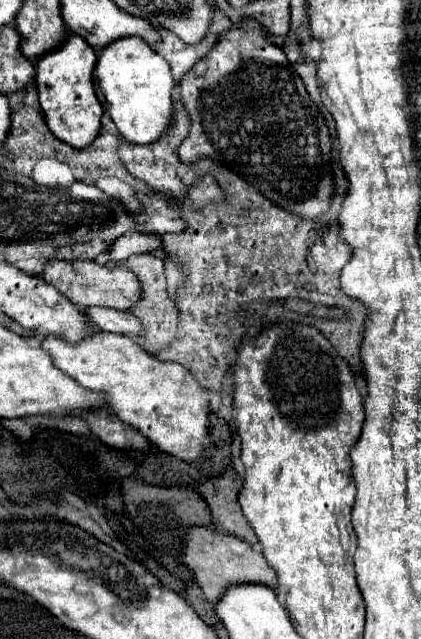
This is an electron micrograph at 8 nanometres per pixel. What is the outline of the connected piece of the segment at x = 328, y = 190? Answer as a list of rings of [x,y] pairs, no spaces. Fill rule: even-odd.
[[[244,18],[244,22],[224,30],[212,50],[182,76],[178,86],[192,120],[190,132],[178,150],[182,162],[190,164],[202,156],[214,158],[298,218],[320,218],[326,212],[334,188],[332,168],[326,162],[332,148],[326,120],[310,102],[300,76],[288,64],[282,50],[264,38],[258,22]]]

